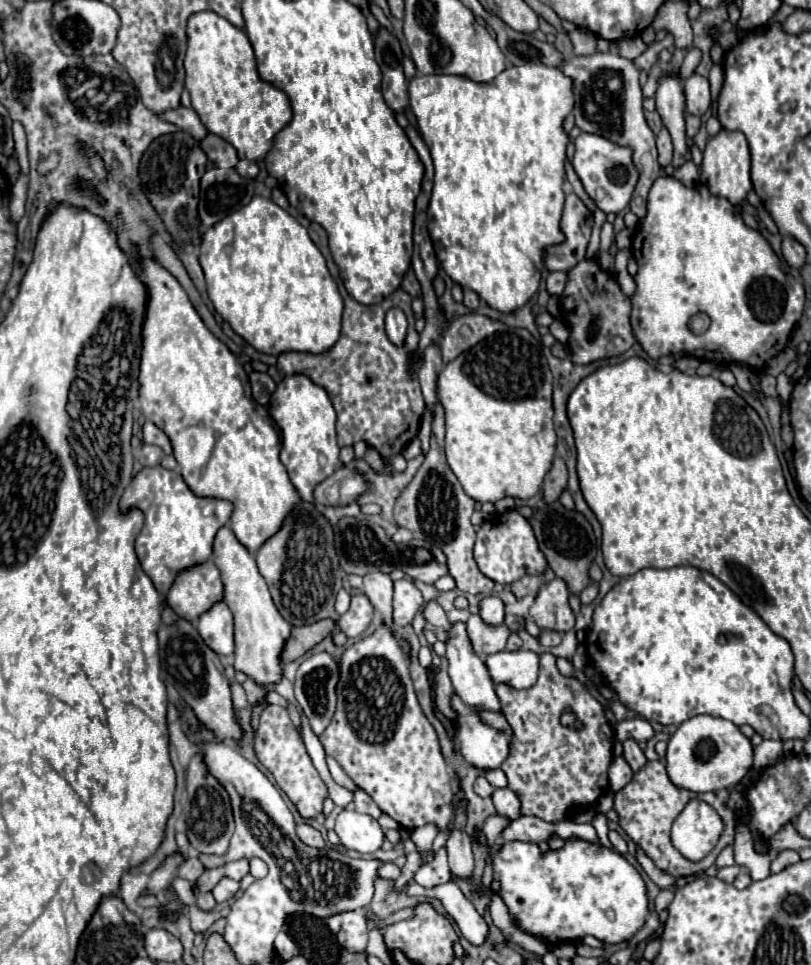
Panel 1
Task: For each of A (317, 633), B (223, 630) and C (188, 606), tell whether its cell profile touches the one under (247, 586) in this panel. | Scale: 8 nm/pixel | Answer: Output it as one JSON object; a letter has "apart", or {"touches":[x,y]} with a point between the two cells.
{"A":{"touches":[284,646]},"B":{"touches":[233,625]},"C":{"touches":[219,576]}}

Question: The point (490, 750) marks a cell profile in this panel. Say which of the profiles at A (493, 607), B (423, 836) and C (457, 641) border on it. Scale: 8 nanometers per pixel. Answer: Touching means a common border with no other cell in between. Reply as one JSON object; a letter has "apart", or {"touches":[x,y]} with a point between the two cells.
{"A":"apart","B":"apart","C":{"touches":[466,703]}}

